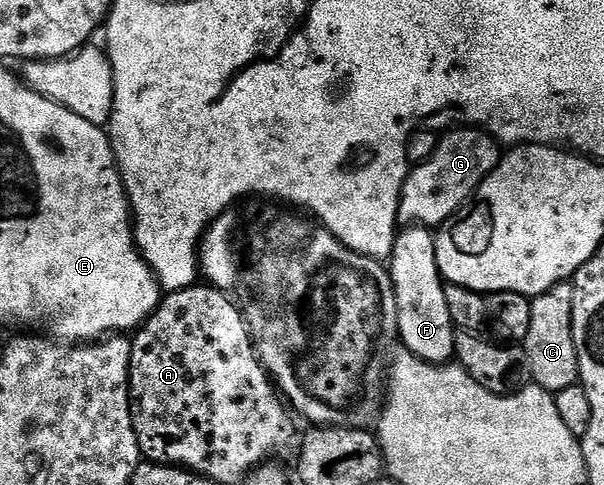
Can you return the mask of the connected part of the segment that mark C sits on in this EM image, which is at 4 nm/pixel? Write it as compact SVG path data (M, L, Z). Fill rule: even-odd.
M566 281L557 283L547 293L536 296L531 302L531 329L523 340L523 363L529 366L529 375L536 386L556 393L578 386L581 370L573 336L573 285Z

